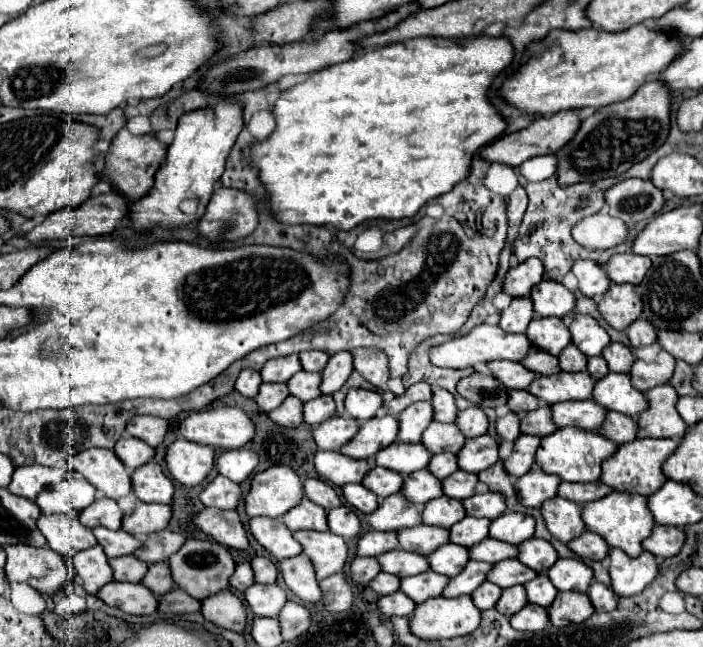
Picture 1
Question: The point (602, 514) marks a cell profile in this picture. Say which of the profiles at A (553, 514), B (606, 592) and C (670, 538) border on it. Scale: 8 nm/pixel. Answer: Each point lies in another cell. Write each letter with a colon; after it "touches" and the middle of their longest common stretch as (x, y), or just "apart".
A: touches (583, 518)
B: apart
C: touches (647, 537)

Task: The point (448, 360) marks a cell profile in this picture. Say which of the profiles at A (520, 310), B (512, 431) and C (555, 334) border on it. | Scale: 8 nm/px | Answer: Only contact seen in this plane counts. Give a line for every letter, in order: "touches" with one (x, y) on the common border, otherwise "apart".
A: touches (510, 332)
B: apart
C: touches (529, 338)

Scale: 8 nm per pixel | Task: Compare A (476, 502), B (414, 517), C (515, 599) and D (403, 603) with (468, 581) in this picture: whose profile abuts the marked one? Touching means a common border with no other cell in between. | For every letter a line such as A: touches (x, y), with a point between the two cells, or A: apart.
A: apart
B: apart
C: apart
D: apart

